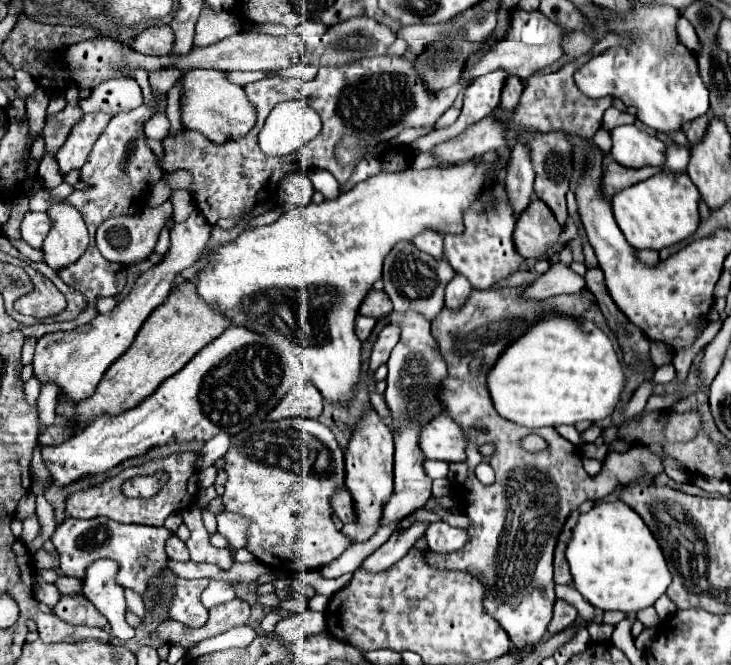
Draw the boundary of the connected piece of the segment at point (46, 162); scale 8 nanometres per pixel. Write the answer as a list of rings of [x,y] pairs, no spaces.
[[[46,153],[38,167],[38,176],[47,188],[56,188],[63,182],[64,178],[59,172],[59,166],[54,157]]]

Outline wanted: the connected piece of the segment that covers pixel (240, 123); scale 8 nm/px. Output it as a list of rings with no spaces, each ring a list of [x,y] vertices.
[[[191,70],[183,76],[181,82],[183,82],[183,96],[185,96],[185,102],[181,104],[183,126],[203,132],[215,144],[223,144],[227,140],[239,140],[253,128],[255,108],[247,100],[243,88],[231,84],[223,72]]]

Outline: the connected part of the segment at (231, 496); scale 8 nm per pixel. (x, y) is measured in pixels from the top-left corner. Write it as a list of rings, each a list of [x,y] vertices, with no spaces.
[[[285,418],[285,420],[277,420],[277,422],[261,422],[257,426],[251,426],[251,428],[247,428],[247,432],[239,432],[239,434],[233,436],[231,448],[225,454],[225,466],[223,468],[227,470],[227,484],[225,484],[225,494],[223,494],[223,506],[225,506],[225,510],[237,512],[237,514],[249,518],[247,546],[245,548],[259,562],[263,562],[265,566],[269,566],[273,570],[279,570],[283,574],[293,574],[293,572],[303,572],[303,570],[319,570],[325,564],[329,564],[331,560],[339,558],[353,544],[351,540],[347,540],[347,536],[343,536],[339,530],[335,530],[335,524],[331,520],[331,516],[333,516],[331,496],[345,488],[345,460],[343,460],[343,450],[339,448],[333,432],[325,424],[321,424],[321,422],[313,420],[313,418]]]

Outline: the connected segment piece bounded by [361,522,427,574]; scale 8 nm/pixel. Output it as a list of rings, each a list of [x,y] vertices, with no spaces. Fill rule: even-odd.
[[[427,522],[423,524],[413,524],[411,528],[399,532],[399,534],[393,534],[381,548],[377,548],[363,564],[361,568],[371,572],[371,574],[381,574],[385,570],[389,570],[397,560],[401,560],[409,548],[415,544],[415,540],[419,540],[423,536],[427,528]]]

